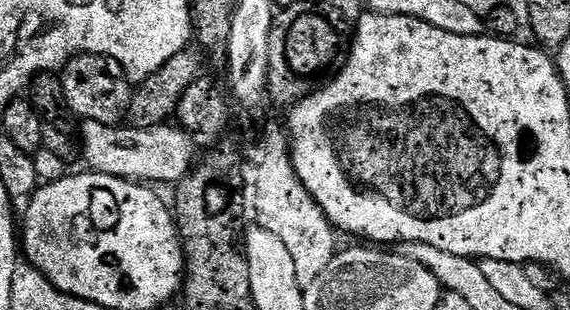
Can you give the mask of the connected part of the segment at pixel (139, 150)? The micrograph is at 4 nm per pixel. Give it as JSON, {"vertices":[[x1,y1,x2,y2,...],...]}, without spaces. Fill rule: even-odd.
{"vertices":[[81,120,79,148,90,169,115,178,144,182,149,186,170,184,176,186,193,171,195,141,184,128,160,124,158,128,135,128]]}

